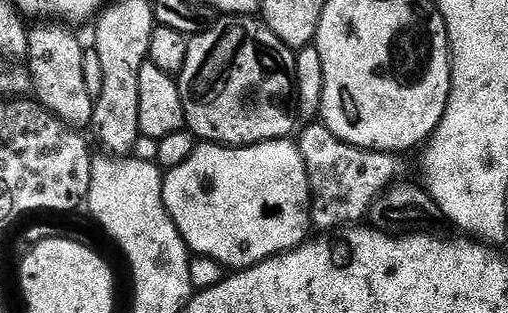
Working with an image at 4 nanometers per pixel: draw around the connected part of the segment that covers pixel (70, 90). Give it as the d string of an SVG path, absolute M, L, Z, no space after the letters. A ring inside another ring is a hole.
M48 21L45 25L32 25L28 30L29 47L27 66L34 80L35 92L41 105L59 114L61 118L78 127L87 126L92 119L94 95L86 87L84 78L85 46L64 25Z

